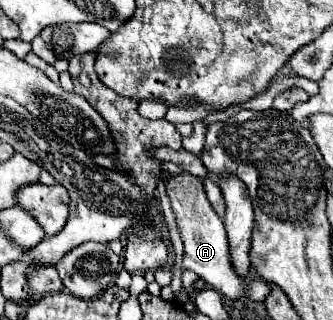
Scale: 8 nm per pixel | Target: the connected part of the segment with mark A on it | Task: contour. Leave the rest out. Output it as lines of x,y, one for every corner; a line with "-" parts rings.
181,172
165,180
165,190
171,200
173,212
177,216
177,228
181,232
181,240
185,246
183,268
193,270
201,280
205,280
209,286
213,286
217,292
225,294
231,300
243,298
243,288
249,284
249,278
239,278
231,266
225,226
223,220
213,212
205,196
203,182
189,172

